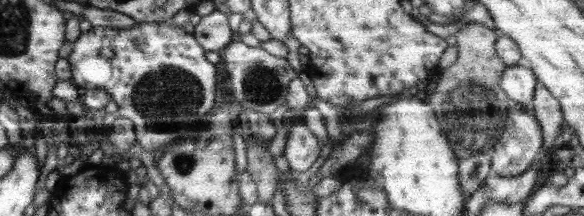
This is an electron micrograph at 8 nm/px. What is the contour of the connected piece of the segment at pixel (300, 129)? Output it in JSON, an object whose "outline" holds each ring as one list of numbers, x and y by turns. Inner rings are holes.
{"outline":[[292,121,291,125,282,156,289,163,289,168,305,173,316,162,322,146,305,123]]}

